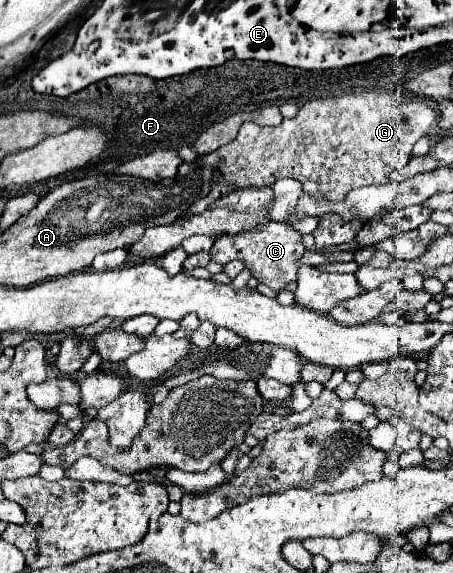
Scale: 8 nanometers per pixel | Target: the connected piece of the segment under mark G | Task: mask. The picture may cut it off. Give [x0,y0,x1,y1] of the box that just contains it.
[186,91,436,215]

